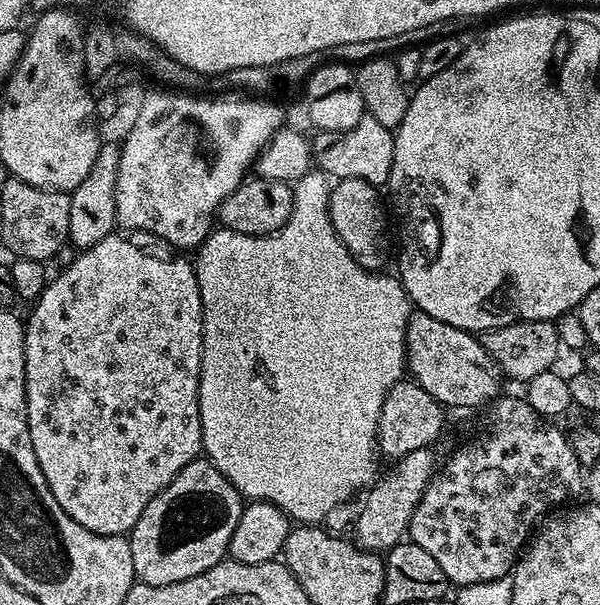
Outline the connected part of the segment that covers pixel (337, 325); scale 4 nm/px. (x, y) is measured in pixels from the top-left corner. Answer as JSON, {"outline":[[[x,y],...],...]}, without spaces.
{"outline":[[[311,169],[303,178],[297,180],[293,192],[293,212],[279,233],[274,233],[268,237],[221,233],[218,239],[216,237],[206,239],[196,252],[196,255],[198,254],[197,259],[195,258],[199,293],[201,294],[201,308],[203,309],[203,353],[201,354],[201,380],[199,381],[199,417],[201,418],[201,445],[204,454],[209,462],[215,465],[215,469],[219,469],[219,473],[223,473],[223,477],[227,477],[227,481],[231,481],[231,485],[235,485],[237,492],[246,500],[275,505],[297,525],[320,524],[322,521],[325,521],[321,519],[327,518],[340,503],[347,502],[356,491],[364,492],[378,478],[377,459],[379,460],[379,448],[377,446],[377,426],[379,425],[379,413],[383,409],[383,401],[387,392],[395,384],[402,382],[407,375],[405,338],[407,337],[407,325],[409,324],[409,316],[411,314],[409,294],[403,289],[400,278],[394,277],[392,274],[390,274],[391,276],[385,275],[386,273],[381,271],[368,271],[366,267],[362,267],[361,264],[357,263],[353,254],[347,249],[347,245],[343,245],[343,241],[339,241],[329,216],[329,193],[331,187],[328,182],[326,184],[325,182],[327,182],[327,176],[320,169]]]}

